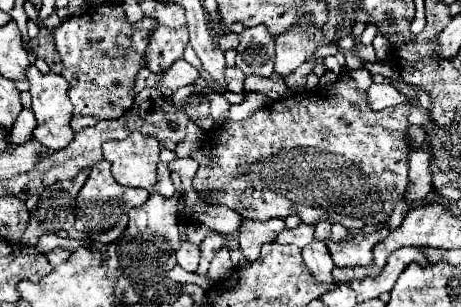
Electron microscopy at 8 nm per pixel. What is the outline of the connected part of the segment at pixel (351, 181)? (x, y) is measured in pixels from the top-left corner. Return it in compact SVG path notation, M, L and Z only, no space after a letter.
M341 74L329 88L329 94L303 92L291 98L275 100L253 116L241 122L223 122L215 130L209 130L201 140L201 146L191 156L199 162L199 170L193 178L195 190L207 202L219 202L243 218L271 220L297 214L307 224L319 224L327 220L339 222L347 228L363 228L369 224L385 222L393 206L403 200L403 192L409 186L409 114L411 104L397 104L385 110L373 110L367 100L367 92L357 88L357 82L349 74Z

